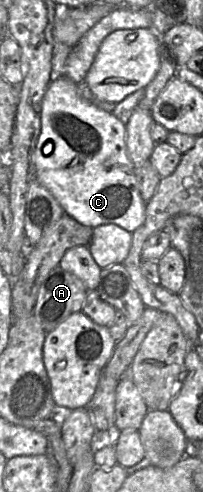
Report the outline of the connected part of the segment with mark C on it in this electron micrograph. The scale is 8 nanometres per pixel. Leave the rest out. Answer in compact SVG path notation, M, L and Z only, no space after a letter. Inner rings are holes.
M68 76L51 80L43 97L41 108L41 131L33 154L36 168L36 180L47 188L64 212L79 223L96 227L102 224L115 224L133 232L145 221L146 202L138 189L135 167L130 160L126 147L126 125L113 113L107 112L85 100L78 84ZM52 142L49 155L43 153L43 147Z

